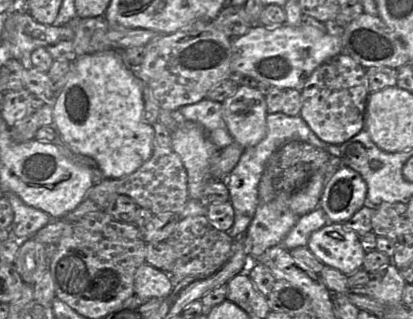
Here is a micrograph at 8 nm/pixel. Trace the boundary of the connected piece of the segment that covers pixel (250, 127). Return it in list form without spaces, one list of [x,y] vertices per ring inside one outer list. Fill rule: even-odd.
[[[241,86],[222,103],[222,117],[234,142],[244,149],[257,145],[266,135],[266,103],[265,97],[256,89]]]

